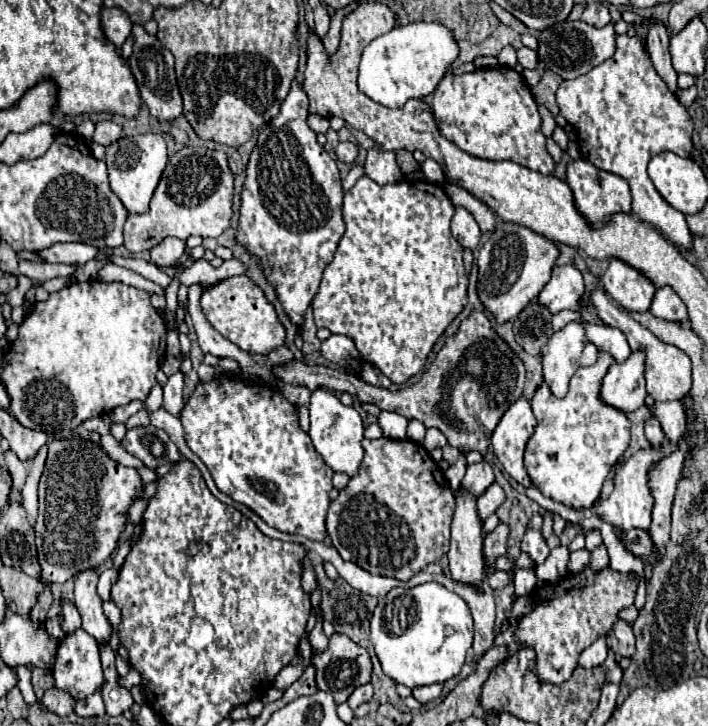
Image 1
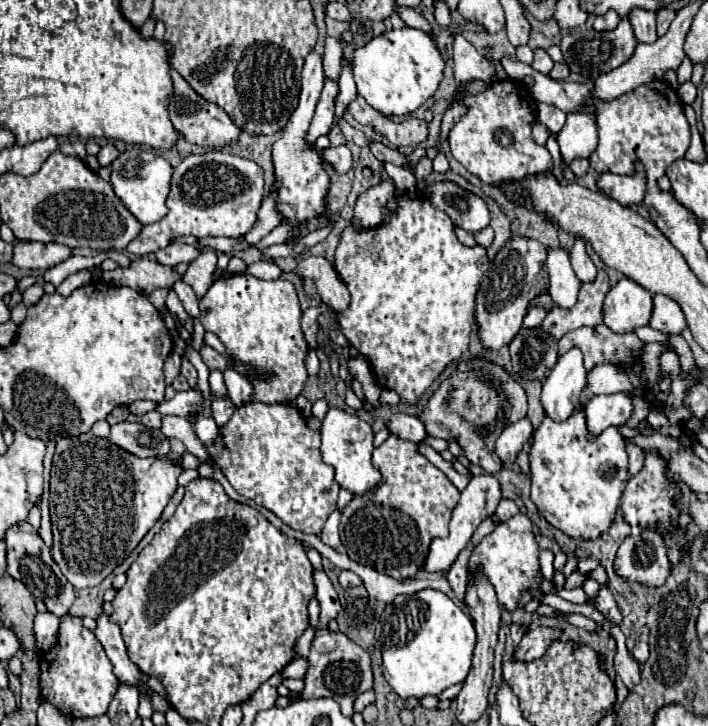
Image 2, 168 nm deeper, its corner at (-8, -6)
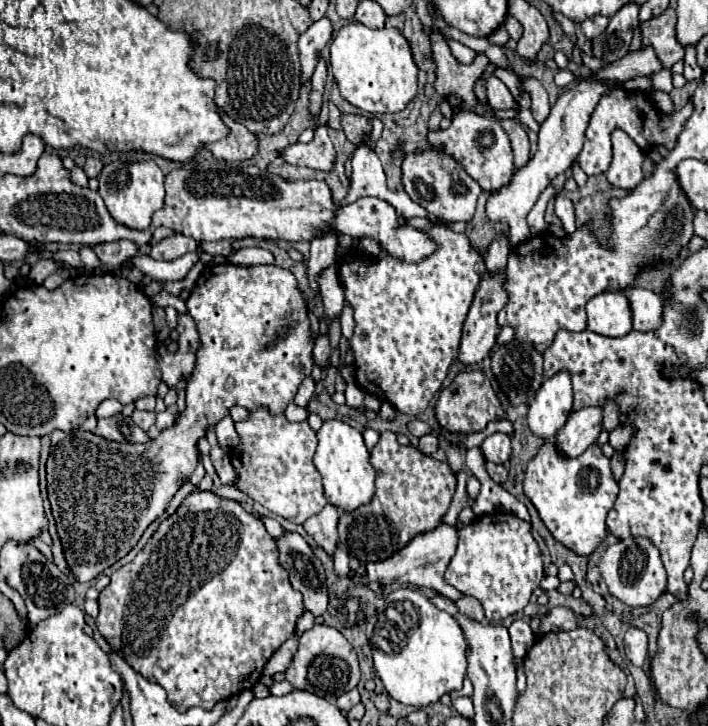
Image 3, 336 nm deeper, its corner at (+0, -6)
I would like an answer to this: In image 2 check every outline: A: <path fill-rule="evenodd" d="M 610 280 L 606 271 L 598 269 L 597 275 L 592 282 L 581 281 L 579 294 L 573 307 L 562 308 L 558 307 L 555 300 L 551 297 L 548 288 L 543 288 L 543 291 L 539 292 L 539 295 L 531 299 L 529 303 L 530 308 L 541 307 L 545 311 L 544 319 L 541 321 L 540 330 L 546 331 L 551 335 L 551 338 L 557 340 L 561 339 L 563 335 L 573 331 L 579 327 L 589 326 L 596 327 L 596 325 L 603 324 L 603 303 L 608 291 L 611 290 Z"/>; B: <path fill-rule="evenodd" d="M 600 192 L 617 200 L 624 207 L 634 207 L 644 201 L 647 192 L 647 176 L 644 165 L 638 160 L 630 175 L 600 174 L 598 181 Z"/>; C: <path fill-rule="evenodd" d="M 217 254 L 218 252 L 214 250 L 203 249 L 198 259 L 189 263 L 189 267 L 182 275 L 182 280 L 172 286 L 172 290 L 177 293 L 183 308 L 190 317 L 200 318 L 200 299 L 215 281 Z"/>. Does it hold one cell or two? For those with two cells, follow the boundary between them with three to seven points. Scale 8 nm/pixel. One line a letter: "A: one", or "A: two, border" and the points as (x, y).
A: one
B: one
C: two, border (181, 280), (190, 286), (199, 300)

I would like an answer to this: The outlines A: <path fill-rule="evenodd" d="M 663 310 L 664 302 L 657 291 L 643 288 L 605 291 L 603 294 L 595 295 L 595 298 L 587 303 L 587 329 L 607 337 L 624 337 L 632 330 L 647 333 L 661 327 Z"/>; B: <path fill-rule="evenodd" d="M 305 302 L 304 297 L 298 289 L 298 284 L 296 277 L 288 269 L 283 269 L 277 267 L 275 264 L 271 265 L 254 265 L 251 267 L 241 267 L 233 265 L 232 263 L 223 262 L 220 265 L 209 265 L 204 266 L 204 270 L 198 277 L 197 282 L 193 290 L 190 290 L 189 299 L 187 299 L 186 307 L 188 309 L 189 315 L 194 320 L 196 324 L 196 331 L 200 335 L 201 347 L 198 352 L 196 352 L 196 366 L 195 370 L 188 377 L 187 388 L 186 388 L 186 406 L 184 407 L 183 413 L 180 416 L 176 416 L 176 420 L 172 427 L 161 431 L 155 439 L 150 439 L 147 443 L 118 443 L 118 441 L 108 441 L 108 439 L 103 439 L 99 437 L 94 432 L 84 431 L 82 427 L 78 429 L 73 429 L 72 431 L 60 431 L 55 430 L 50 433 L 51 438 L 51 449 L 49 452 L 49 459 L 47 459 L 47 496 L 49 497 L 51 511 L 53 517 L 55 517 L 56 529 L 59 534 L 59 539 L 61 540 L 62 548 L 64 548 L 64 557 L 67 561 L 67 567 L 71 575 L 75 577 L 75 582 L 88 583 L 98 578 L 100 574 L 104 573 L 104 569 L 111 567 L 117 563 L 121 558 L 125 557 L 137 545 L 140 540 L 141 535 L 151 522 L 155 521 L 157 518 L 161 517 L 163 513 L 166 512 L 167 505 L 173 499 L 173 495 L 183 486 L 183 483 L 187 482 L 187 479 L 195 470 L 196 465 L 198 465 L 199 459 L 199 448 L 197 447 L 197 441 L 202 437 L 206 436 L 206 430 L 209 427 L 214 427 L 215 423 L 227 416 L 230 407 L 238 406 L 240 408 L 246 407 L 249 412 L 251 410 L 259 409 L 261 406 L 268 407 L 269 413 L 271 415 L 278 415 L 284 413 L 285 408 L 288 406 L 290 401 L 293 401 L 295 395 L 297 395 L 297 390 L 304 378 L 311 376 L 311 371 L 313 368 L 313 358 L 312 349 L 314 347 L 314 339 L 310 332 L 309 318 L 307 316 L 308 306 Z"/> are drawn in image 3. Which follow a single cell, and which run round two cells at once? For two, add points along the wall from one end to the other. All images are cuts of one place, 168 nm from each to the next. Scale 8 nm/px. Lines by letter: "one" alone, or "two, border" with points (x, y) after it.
A: two, border (627, 291), (630, 310), (633, 329)
B: one

